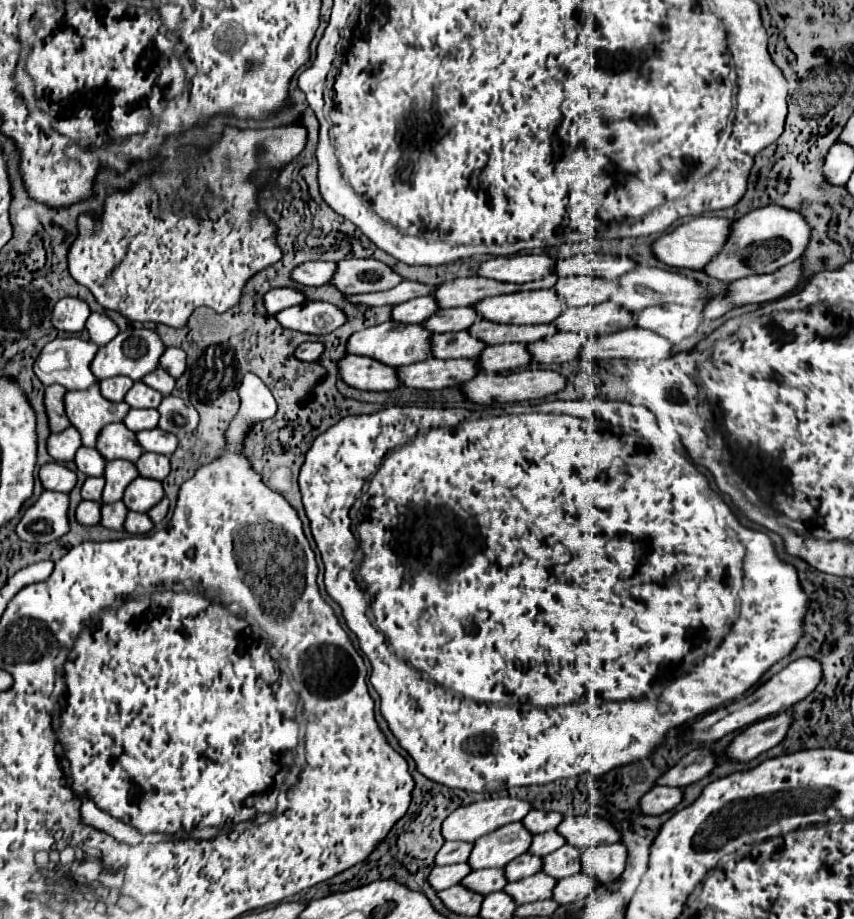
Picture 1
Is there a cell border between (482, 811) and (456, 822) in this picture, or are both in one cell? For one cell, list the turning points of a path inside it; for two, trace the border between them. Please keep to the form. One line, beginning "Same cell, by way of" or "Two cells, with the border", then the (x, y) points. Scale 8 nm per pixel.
Same cell, by way of (469, 816)

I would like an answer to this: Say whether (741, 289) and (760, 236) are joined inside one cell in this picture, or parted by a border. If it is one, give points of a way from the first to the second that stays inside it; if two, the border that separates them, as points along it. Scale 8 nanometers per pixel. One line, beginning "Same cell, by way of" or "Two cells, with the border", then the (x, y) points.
Two cells, with the border (730, 283), (747, 278), (748, 276), (775, 272), (801, 259)

